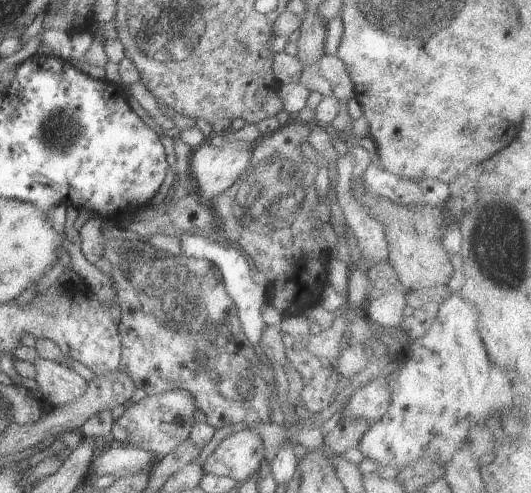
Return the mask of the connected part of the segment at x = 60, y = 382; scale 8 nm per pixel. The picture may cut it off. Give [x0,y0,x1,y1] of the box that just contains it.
[32,358,88,406]

